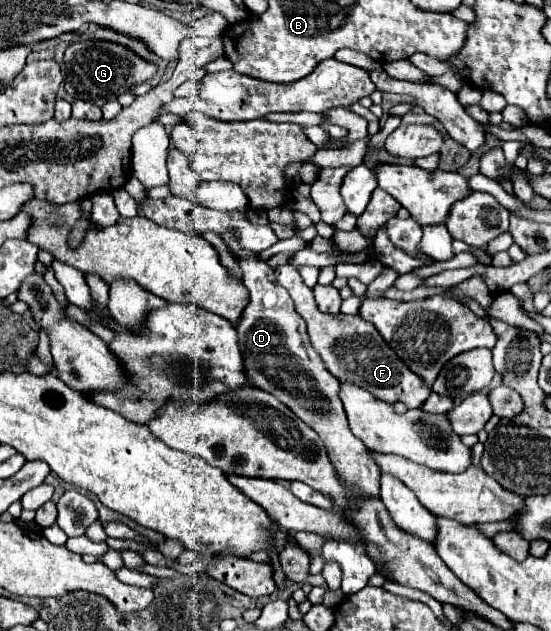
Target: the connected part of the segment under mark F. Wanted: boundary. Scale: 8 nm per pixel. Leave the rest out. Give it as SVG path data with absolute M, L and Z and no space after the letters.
M291 265L277 267L275 277L277 277L277 283L289 291L297 313L305 319L311 345L321 355L327 371L335 375L341 383L353 383L385 403L401 401L407 405L407 409L415 409L429 397L431 393L429 385L423 385L423 381L419 381L419 377L415 377L403 365L403 361L389 349L389 345L383 341L383 337L373 327L373 323L365 321L361 315L321 313L313 299L313 289L303 283L299 271Z

